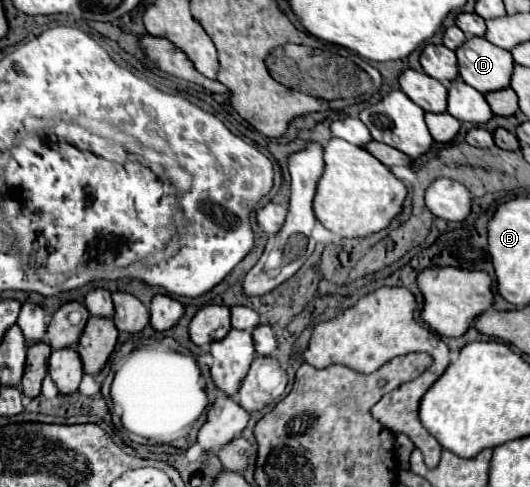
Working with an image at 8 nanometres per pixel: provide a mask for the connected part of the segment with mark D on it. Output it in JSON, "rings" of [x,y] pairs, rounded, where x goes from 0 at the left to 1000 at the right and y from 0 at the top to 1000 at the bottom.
{"rings":[[[881,76],[874,97],[862,97],[862,138],[870,162],[908,191],[960,179],[968,117],[960,105],[934,97],[911,76]]]}

